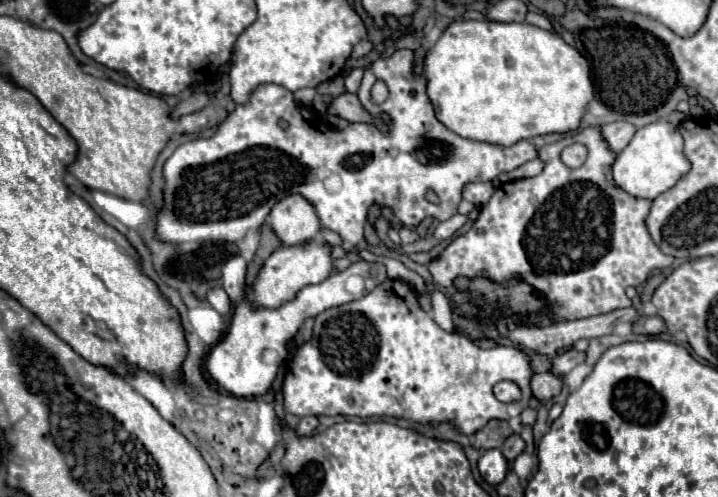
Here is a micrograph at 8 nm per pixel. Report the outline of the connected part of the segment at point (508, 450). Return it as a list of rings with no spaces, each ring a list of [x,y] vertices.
[[[520,434],[508,436],[502,446],[502,454],[506,456],[506,460],[514,460],[522,450],[524,450],[524,440],[520,438]]]

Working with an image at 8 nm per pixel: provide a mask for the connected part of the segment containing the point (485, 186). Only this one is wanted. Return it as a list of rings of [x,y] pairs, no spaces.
[[[470,182],[462,190],[462,198],[476,204],[476,206],[484,206],[492,198],[494,190],[496,188],[492,182]]]

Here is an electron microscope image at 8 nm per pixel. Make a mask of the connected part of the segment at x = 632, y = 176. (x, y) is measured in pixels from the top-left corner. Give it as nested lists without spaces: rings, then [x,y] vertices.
[[[658,120],[654,124],[638,128],[630,144],[616,156],[612,164],[612,176],[616,186],[634,198],[654,200],[658,194],[672,188],[688,172],[690,164],[682,148],[684,148],[684,140],[678,128],[668,120]]]

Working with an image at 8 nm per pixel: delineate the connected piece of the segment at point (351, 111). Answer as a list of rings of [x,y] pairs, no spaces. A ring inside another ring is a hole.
[[[344,92],[340,96],[330,98],[330,108],[348,122],[374,122],[374,124],[380,124],[380,118],[372,118],[368,112],[364,112],[364,108],[362,108],[360,100],[356,98],[356,94],[350,94],[350,92]]]

